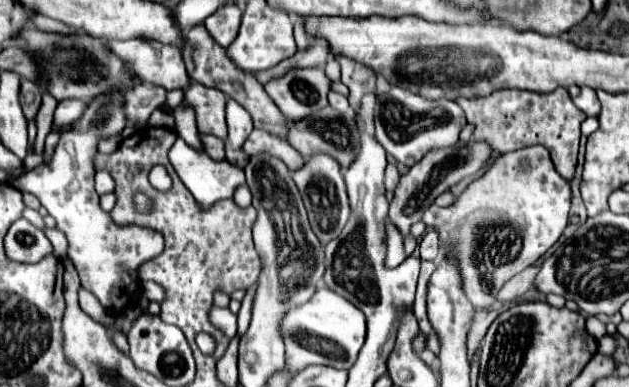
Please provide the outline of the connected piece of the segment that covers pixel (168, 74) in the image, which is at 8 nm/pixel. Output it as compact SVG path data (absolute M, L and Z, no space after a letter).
M130 39L108 41L108 47L118 57L126 59L142 81L160 85L166 91L186 89L190 85L178 45L156 43L152 39Z

